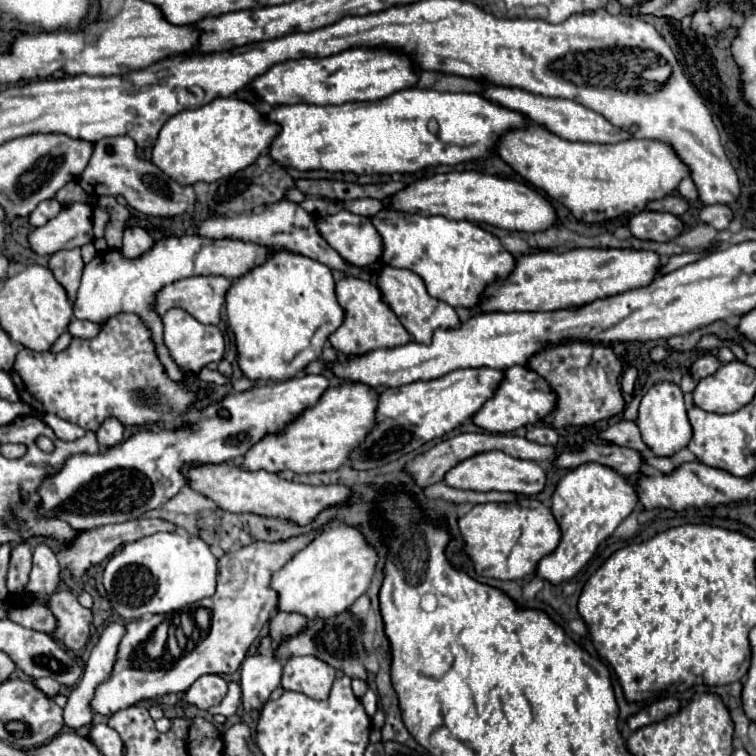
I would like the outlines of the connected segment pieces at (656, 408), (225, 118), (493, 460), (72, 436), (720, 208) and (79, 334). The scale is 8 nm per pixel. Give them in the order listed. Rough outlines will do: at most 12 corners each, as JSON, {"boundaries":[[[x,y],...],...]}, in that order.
{"boundaries":[[[656,382],[640,402],[638,428],[656,456],[692,438],[684,392]],[[216,98],[164,124],[152,164],[180,186],[248,168],[278,124]],[[504,452],[466,458],[446,484],[476,492],[534,496],[540,464]],[[46,414],[44,422],[60,440],[76,440],[82,428]],[[726,204],[704,206],[700,220],[726,230],[734,214]],[[72,320],[68,332],[74,338],[94,338],[100,324]]]}

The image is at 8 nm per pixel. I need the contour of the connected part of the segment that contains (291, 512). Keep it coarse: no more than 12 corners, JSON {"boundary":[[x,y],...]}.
{"boundary":[[238,464],[184,468],[226,512],[308,526],[348,504],[344,484],[310,486]]}

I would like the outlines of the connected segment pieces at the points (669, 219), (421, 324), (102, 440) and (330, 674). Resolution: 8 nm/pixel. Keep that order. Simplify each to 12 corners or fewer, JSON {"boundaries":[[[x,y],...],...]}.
{"boundaries":[[[644,210],[628,220],[632,236],[670,242],[682,232],[678,216]],[[382,266],[376,286],[410,336],[428,344],[456,328],[452,306],[418,274]],[[106,418],[96,432],[102,448],[114,446],[124,438],[118,418]],[[292,656],[282,688],[326,700],[336,670],[316,656]]]}

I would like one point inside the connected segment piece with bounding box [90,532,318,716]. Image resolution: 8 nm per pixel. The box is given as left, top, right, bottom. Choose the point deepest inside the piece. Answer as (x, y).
(243, 601)

